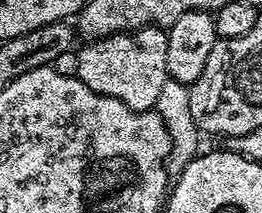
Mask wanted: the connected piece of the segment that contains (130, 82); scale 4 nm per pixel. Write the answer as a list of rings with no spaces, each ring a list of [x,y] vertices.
[[[150,25],[144,29],[133,29],[125,33],[114,33],[108,37],[96,37],[86,42],[84,49],[78,50],[79,62],[77,63],[77,77],[89,91],[97,91],[101,95],[109,95],[119,99],[138,113],[154,110],[163,93],[163,88],[169,85],[165,51],[167,50],[167,29],[158,25]]]

